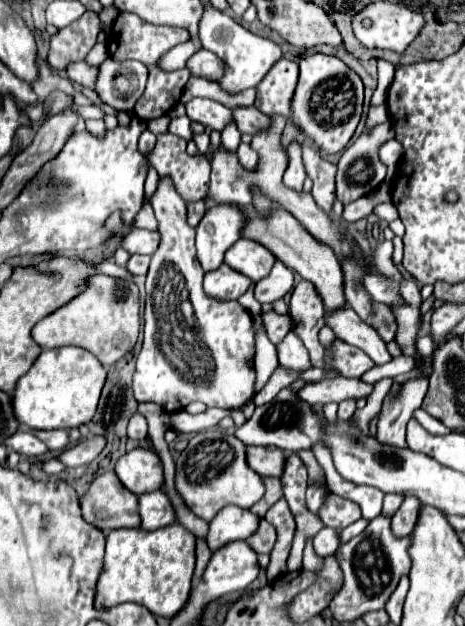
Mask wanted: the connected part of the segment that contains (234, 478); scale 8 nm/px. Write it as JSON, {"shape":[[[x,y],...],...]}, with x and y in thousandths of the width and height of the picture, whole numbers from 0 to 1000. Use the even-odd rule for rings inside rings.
{"shape":[[[426,690],[409,700],[404,716],[378,735],[378,786],[391,796],[396,808],[434,831],[456,831],[473,812],[503,805],[516,812],[542,812],[568,792],[568,773],[559,757],[542,754],[529,741],[525,709],[499,696],[477,690]],[[430,767],[430,770],[409,770]]]}

